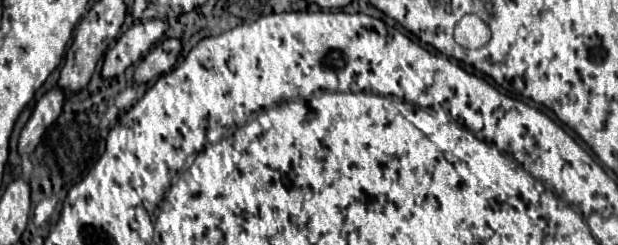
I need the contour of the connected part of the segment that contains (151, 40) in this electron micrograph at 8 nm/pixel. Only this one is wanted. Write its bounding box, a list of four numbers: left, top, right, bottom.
[102,20,166,78]

